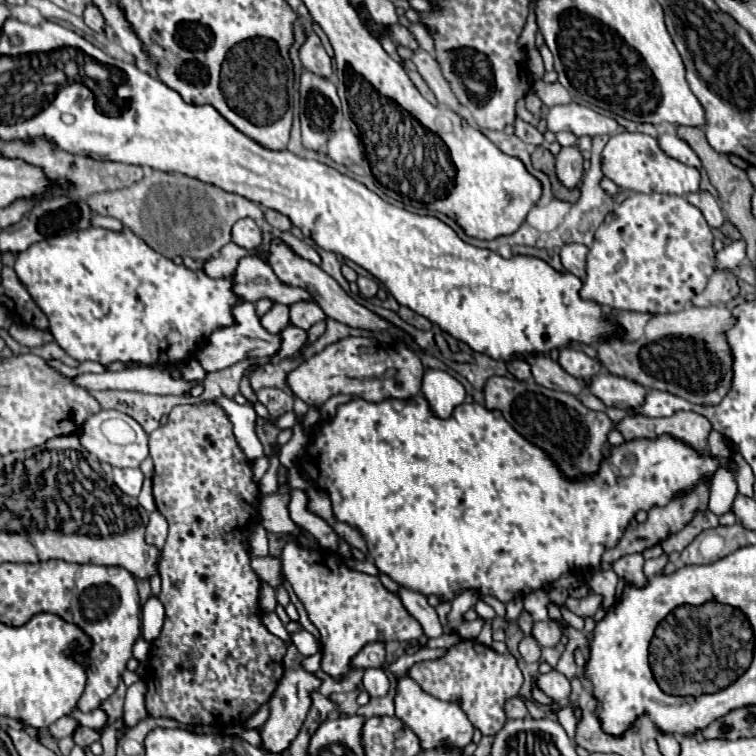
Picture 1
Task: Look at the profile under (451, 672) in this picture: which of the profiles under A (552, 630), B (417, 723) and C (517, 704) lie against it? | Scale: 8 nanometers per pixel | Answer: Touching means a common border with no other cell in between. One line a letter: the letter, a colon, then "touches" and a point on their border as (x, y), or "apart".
A: apart
B: touches (442, 699)
C: touches (504, 705)

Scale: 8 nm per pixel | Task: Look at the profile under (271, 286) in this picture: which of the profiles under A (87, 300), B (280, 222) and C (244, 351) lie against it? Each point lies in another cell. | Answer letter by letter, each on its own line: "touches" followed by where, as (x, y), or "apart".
A: touches (232, 291)
B: apart
C: touches (248, 301)

